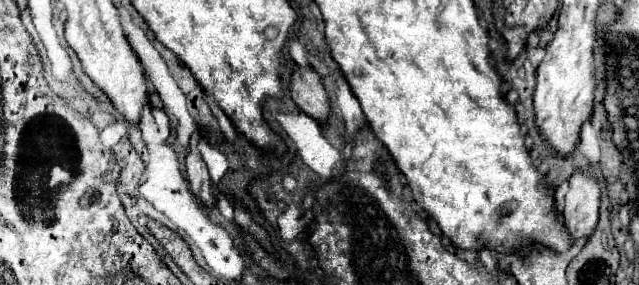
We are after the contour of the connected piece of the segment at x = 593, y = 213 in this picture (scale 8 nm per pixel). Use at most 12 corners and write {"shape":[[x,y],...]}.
{"shape":[[574,172],[564,224],[572,242],[598,224],[600,188],[588,172]]}

